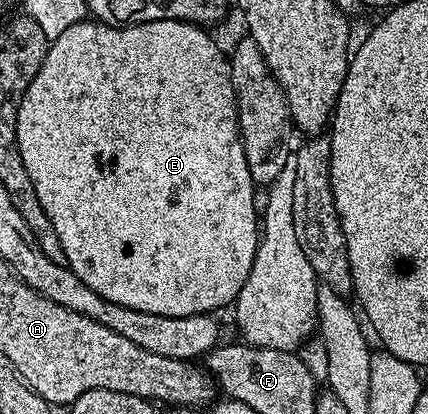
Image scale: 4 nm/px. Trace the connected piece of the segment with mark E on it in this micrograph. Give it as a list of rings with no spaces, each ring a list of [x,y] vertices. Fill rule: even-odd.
[[[161,19],[160,21],[148,21],[136,23],[132,27],[112,27],[108,23],[97,21],[83,21],[74,23],[68,29],[64,29],[58,35],[53,36],[52,42],[47,46],[46,56],[28,89],[22,98],[22,104],[18,107],[18,148],[20,157],[24,161],[24,169],[28,169],[28,177],[32,177],[32,189],[36,189],[36,197],[40,197],[40,205],[44,205],[44,213],[48,213],[48,221],[52,221],[52,229],[56,229],[56,237],[64,249],[66,266],[88,289],[100,293],[108,301],[116,301],[116,305],[124,305],[128,309],[140,309],[144,313],[156,313],[164,317],[188,317],[189,315],[209,315],[218,313],[221,307],[229,308],[237,299],[240,289],[244,289],[244,281],[248,281],[248,273],[252,273],[252,261],[256,257],[258,237],[260,234],[260,211],[254,208],[254,190],[256,184],[252,173],[248,173],[248,161],[244,157],[244,145],[242,134],[238,128],[238,106],[234,100],[232,89],[232,77],[230,76],[230,60],[227,52],[218,48],[218,43],[209,35],[209,30],[203,29],[196,23],[185,23],[179,19]]]

